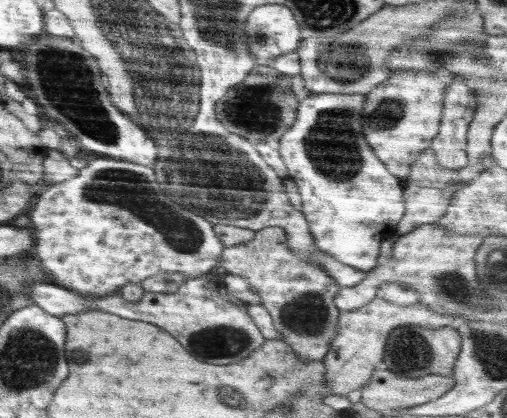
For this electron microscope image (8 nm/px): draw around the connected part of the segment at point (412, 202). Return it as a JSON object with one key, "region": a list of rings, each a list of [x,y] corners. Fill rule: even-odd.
{"region":[[[458,182],[449,185],[444,191],[405,184],[406,212],[398,223],[399,235],[409,233],[419,225],[439,221],[446,214],[449,200],[454,196],[454,193],[466,184],[467,182]]]}

